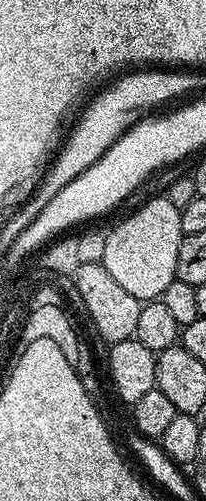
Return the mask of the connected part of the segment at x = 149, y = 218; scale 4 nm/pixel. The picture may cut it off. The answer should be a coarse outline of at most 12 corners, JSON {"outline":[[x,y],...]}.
{"outline":[[150,198],[103,240],[100,263],[142,302],[177,279],[181,210]]}

